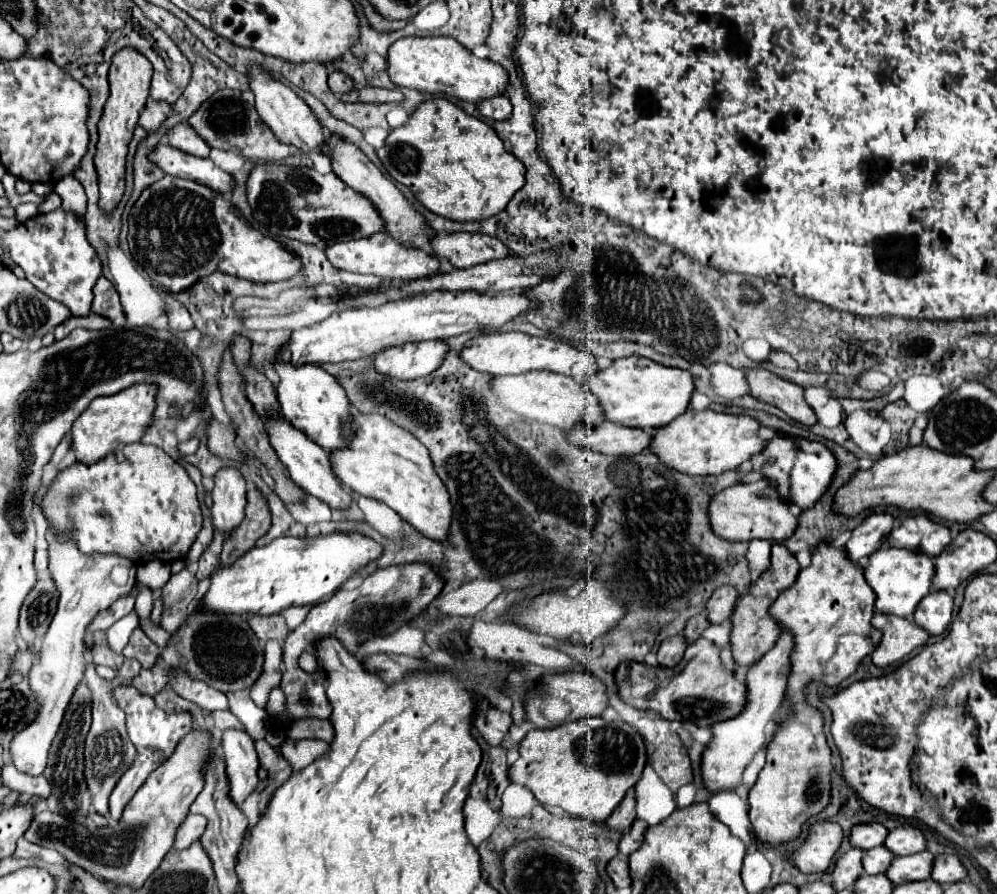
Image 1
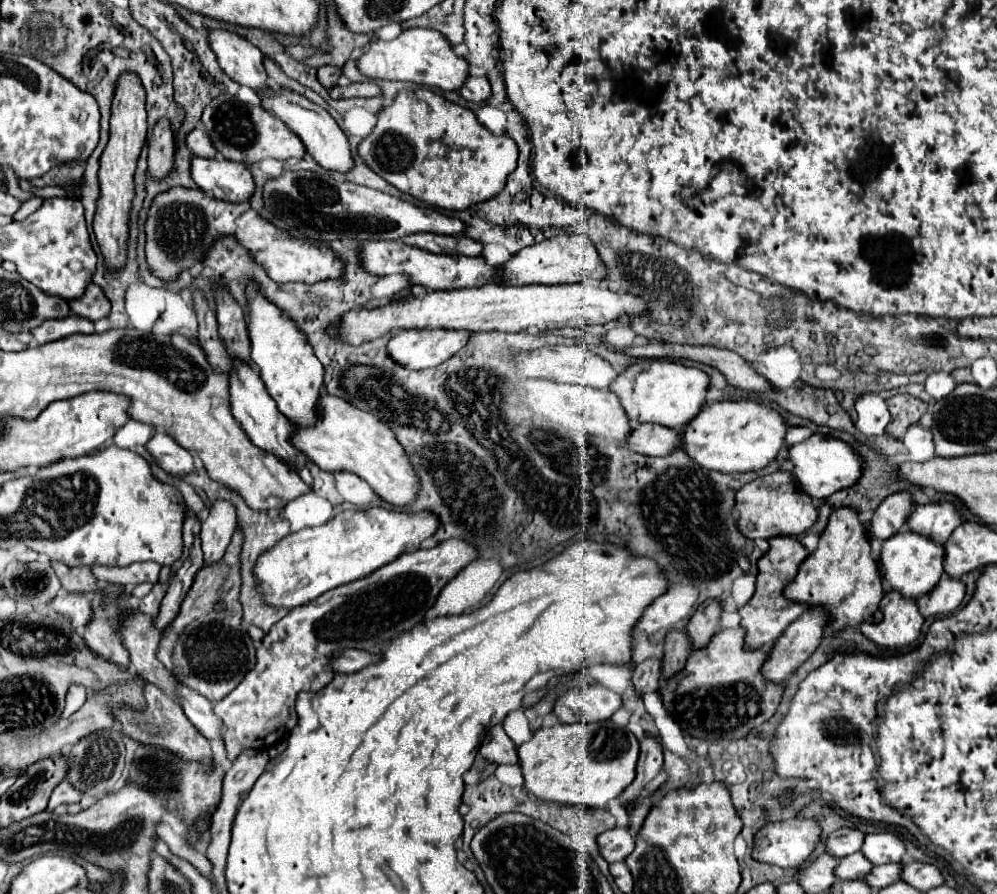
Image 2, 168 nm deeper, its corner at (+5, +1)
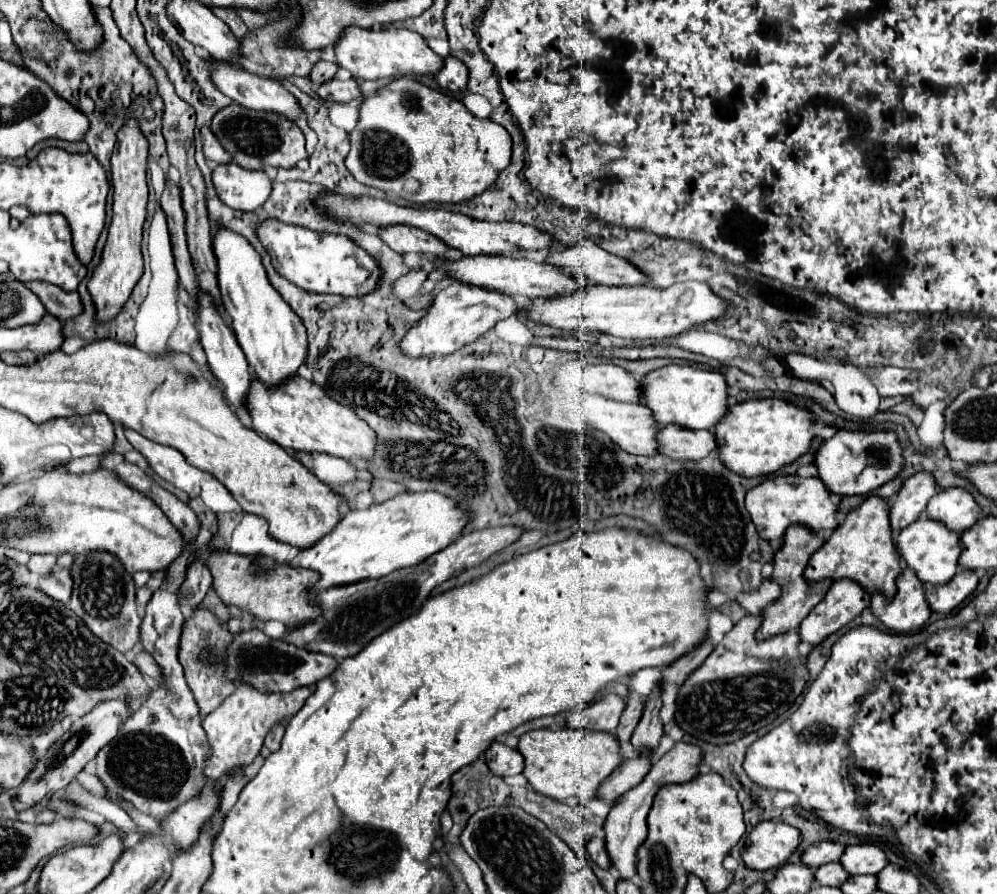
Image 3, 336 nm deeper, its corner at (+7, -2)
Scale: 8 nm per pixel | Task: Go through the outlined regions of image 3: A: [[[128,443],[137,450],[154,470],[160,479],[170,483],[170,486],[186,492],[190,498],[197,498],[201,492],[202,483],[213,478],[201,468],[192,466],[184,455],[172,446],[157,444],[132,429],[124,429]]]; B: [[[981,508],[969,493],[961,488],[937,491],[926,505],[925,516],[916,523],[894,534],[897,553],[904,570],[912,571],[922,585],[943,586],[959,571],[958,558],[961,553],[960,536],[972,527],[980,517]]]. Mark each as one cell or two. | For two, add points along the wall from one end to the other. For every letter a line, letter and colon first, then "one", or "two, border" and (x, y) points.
A: one
B: two, border (925, 516), (939, 521), (952, 531), (960, 534)

